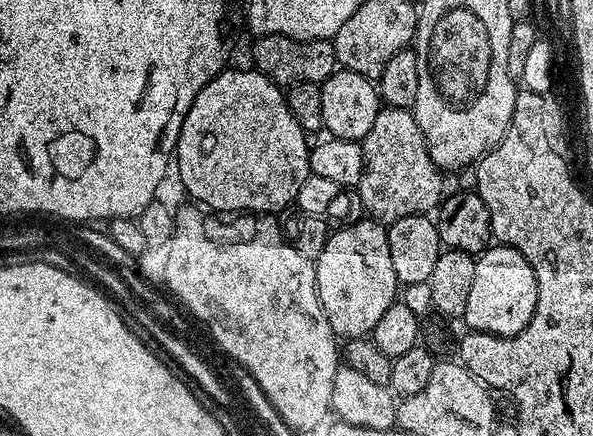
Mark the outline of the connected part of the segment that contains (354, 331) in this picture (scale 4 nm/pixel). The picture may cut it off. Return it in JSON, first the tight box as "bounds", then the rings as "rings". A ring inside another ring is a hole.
{"bounds":[315,218,399,340],"rings":[[[372,218],[338,227],[330,235],[323,254],[315,262],[317,293],[323,314],[333,335],[345,340],[359,340],[372,333],[375,322],[383,318],[387,306],[398,299],[399,285],[391,267],[389,233],[384,223]]]}

